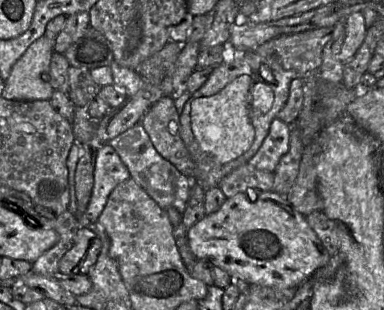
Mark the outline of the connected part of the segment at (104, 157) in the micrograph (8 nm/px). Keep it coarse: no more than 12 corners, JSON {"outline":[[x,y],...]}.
{"outline":[[108,143],[96,151],[80,226],[96,223],[113,188],[130,178]]}

